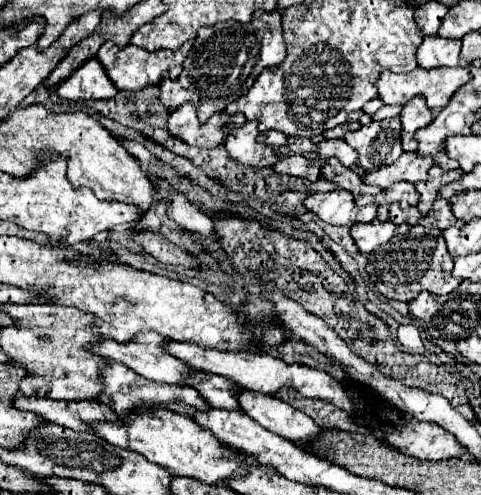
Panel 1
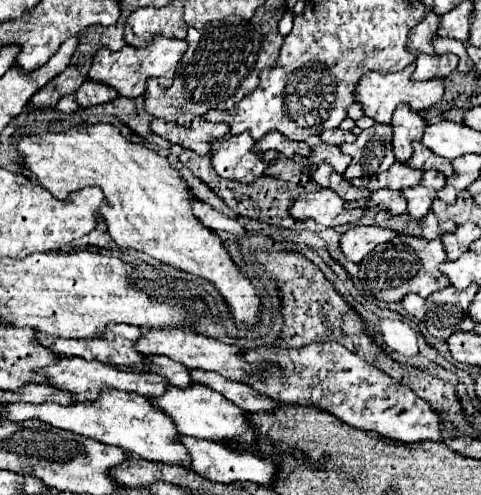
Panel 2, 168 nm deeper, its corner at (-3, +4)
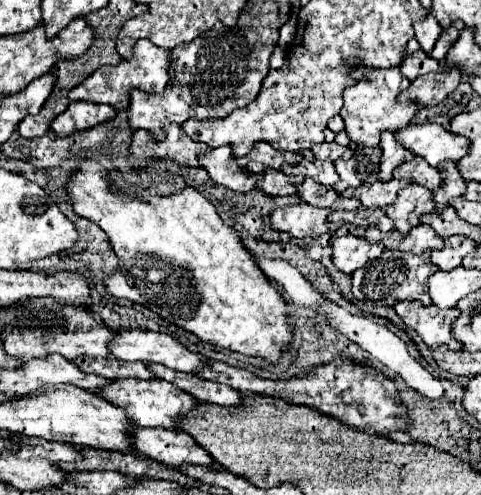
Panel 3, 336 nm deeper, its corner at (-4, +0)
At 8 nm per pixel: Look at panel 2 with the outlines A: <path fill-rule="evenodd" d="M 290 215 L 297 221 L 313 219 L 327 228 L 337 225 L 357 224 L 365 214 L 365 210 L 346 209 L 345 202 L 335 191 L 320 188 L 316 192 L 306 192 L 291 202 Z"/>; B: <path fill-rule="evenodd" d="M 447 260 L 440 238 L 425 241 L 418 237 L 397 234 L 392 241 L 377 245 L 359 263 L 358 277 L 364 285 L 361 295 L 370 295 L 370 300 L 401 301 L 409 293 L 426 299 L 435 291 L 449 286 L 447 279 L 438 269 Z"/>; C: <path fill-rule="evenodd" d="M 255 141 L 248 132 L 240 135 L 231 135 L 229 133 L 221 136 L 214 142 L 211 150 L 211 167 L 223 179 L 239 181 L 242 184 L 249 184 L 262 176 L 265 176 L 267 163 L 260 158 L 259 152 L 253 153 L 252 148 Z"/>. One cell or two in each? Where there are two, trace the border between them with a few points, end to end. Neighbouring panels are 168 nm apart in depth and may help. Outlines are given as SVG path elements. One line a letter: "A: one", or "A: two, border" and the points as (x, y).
A: one
B: one
C: one

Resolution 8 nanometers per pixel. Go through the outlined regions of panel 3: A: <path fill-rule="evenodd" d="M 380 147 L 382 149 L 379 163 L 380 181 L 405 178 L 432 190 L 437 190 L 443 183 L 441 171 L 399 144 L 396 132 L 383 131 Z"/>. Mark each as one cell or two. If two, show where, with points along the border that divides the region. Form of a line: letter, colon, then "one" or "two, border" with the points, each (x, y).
A: two, border (416, 156), (397, 166), (393, 170), (394, 177)

